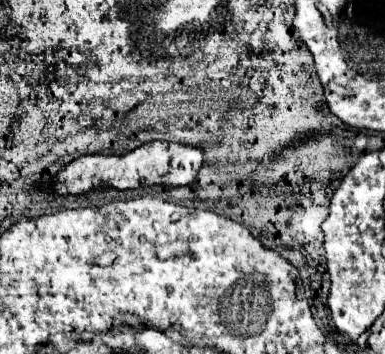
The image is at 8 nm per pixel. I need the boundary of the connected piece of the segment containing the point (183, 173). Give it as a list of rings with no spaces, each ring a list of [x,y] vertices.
[[[147,142],[125,154],[85,154],[75,158],[53,178],[53,190],[57,190],[59,194],[83,194],[103,184],[113,186],[117,190],[153,184],[187,186],[197,178],[203,164],[205,150],[201,146],[189,146],[179,142]]]

